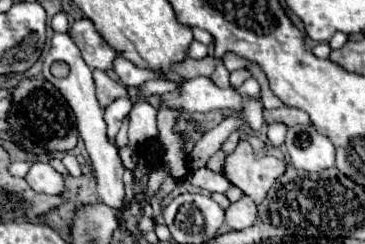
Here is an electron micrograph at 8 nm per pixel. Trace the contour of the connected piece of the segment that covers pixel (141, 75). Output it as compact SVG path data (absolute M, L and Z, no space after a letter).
M117 57L115 59L115 75L117 79L127 85L127 87L139 87L145 81L151 79L161 79L161 77L171 77L169 73L159 73L159 71L149 71L149 69L141 69L137 65L133 65L129 59L125 57Z

